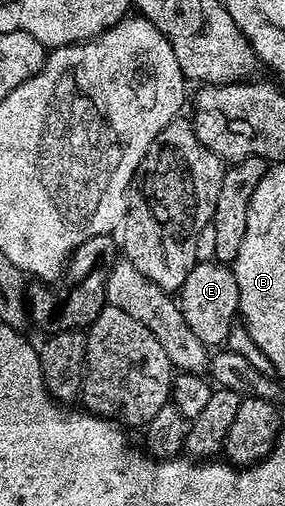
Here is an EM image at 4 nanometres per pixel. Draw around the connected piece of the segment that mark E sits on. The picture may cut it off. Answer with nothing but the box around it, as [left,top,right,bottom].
[179,260,239,348]

